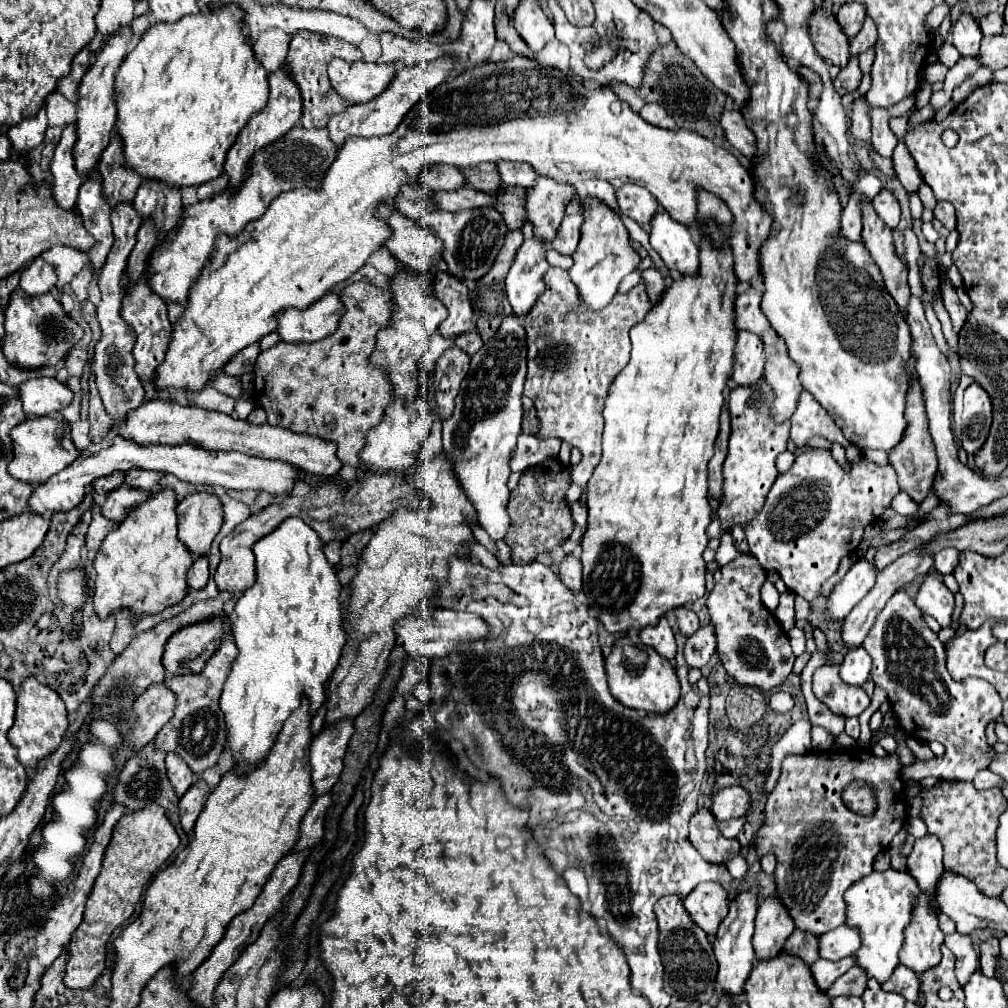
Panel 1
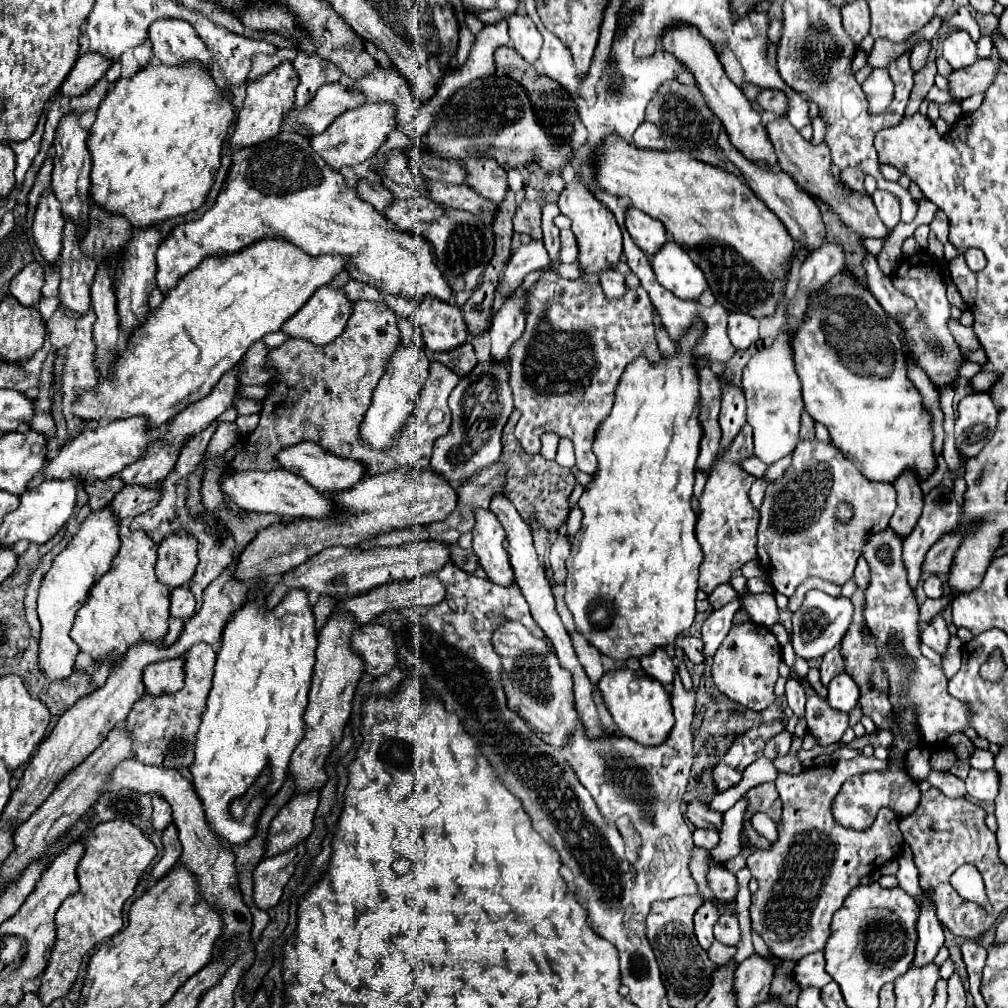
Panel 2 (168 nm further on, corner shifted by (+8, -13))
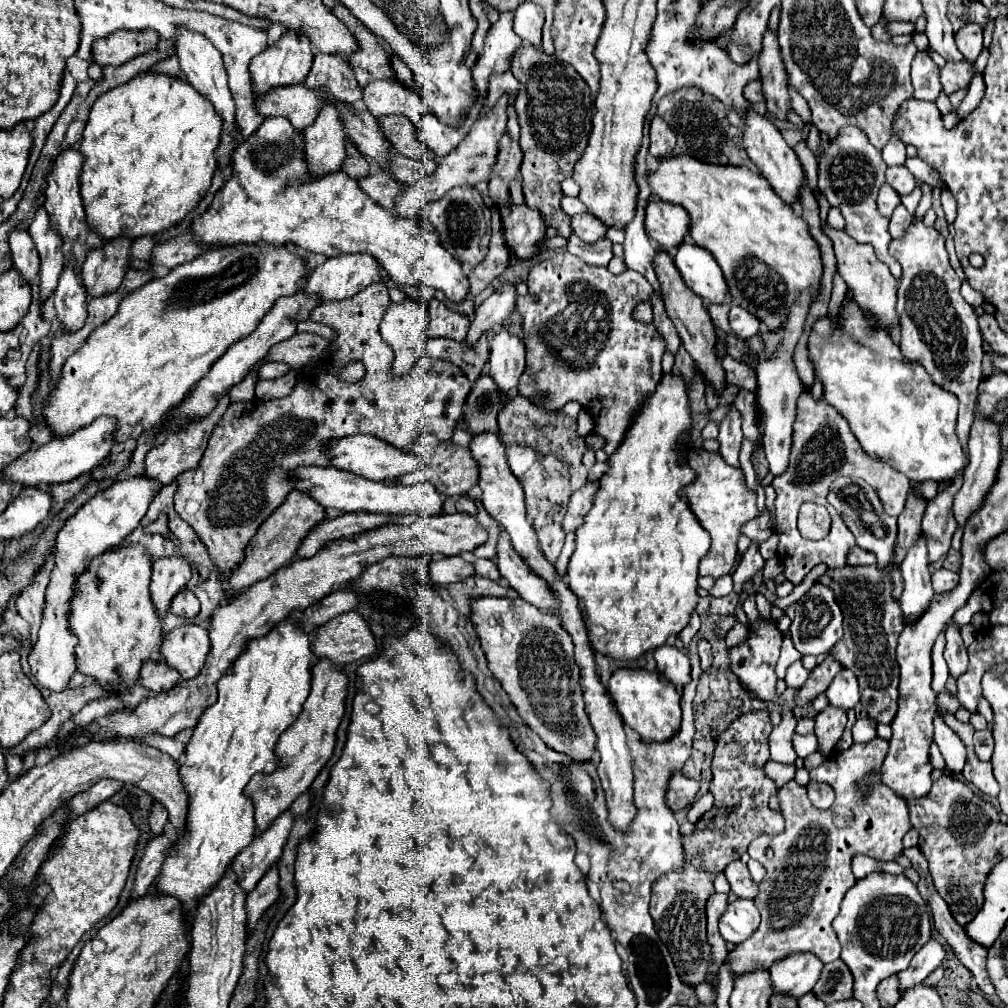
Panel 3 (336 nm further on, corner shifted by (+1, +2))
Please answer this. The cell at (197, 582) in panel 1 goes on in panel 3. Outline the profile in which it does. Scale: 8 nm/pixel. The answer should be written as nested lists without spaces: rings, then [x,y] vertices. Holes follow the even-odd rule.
[[[182,588],[182,590],[174,596],[174,600],[172,600],[172,604],[170,604],[170,610],[172,610],[176,616],[192,618],[192,616],[196,616],[196,614],[200,612],[200,602],[196,600],[194,592],[188,592],[188,588]]]

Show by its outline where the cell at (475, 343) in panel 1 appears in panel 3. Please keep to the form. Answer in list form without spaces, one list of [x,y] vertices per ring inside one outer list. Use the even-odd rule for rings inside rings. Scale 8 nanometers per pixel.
[[[484,336],[476,344],[472,344],[472,348],[468,348],[468,344],[462,344],[462,342],[456,344],[454,340],[428,338],[424,352],[428,356],[444,358],[444,360],[450,360],[452,364],[460,366],[464,370],[464,374],[468,376],[468,380],[474,382],[482,374],[482,368],[490,356],[490,344]]]

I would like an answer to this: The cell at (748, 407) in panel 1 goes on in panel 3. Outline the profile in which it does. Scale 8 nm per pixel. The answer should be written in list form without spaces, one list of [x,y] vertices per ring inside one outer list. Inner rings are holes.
[[[698,452],[690,454],[690,466],[696,470],[696,482],[684,488],[684,496],[690,500],[690,508],[696,514],[698,522],[712,536],[712,546],[700,562],[700,576],[720,578],[730,574],[736,560],[736,544],[742,536],[742,526],[758,516],[756,494],[748,488],[742,468],[732,468],[724,462],[720,454]]]

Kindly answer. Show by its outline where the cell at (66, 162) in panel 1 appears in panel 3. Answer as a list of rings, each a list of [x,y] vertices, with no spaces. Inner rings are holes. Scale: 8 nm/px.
[[[44,206],[40,210],[36,210],[34,222],[30,224],[30,236],[38,248],[40,254],[40,290],[42,290],[42,298],[46,300],[58,284],[58,276],[64,268],[64,252],[60,252],[60,236],[56,236],[56,232],[52,232],[48,228],[48,212],[44,212]]]

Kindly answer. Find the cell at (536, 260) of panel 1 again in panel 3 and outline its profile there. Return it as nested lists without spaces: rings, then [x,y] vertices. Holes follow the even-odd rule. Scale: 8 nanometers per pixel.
[[[502,328],[490,342],[490,376],[502,394],[512,396],[520,374],[524,372],[524,344],[520,336],[512,336]]]

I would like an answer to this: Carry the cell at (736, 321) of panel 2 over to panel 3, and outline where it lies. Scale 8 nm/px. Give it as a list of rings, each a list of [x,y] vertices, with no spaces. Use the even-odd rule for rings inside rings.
[[[732,306],[730,310],[730,326],[734,330],[734,334],[738,338],[750,338],[756,336],[760,330],[760,320],[756,320],[756,316],[752,316],[752,312],[740,308],[740,306]]]

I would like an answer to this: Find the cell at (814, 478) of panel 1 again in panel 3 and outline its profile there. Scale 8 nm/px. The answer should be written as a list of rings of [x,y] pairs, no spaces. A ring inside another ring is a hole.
[[[804,392],[798,400],[798,416],[794,422],[794,434],[792,434],[792,452],[790,452],[790,464],[784,474],[774,476],[772,486],[776,490],[774,500],[774,534],[778,536],[778,560],[784,566],[784,574],[790,582],[800,584],[804,576],[820,562],[824,562],[830,568],[844,568],[848,552],[856,546],[856,540],[844,520],[840,520],[840,514],[828,504],[828,488],[832,486],[832,480],[838,476],[852,476],[862,478],[866,484],[870,484],[884,510],[890,516],[898,516],[904,508],[906,494],[910,488],[910,480],[890,468],[888,464],[880,460],[872,460],[856,442],[856,436],[848,428],[848,422],[826,402],[816,402],[810,392]],[[804,502],[816,502],[826,506],[826,510],[832,516],[832,530],[822,542],[804,540],[796,528],[798,508]]]

